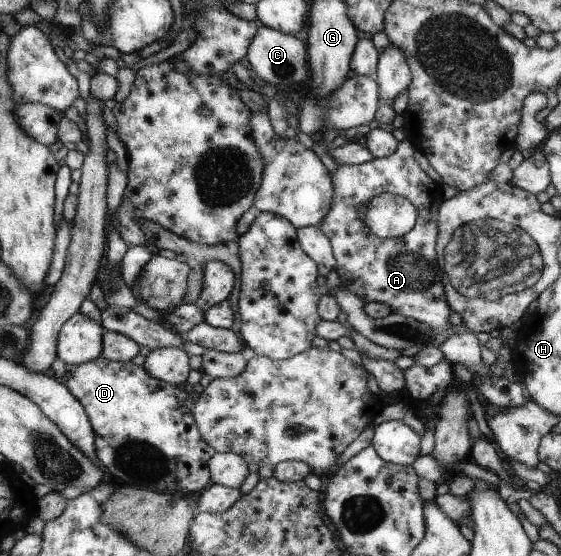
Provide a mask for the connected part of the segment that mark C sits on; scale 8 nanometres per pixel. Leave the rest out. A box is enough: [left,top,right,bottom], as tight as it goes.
[247,25,307,89]

